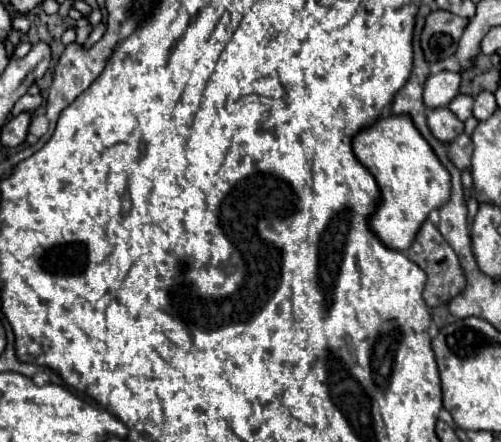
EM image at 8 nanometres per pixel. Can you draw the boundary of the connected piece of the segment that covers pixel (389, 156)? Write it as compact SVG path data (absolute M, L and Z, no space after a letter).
M407 115L381 117L371 127L359 131L353 137L353 153L375 177L381 193L375 213L369 217L369 229L385 247L405 251L429 213L447 203L451 191L447 169L439 163L437 155Z

